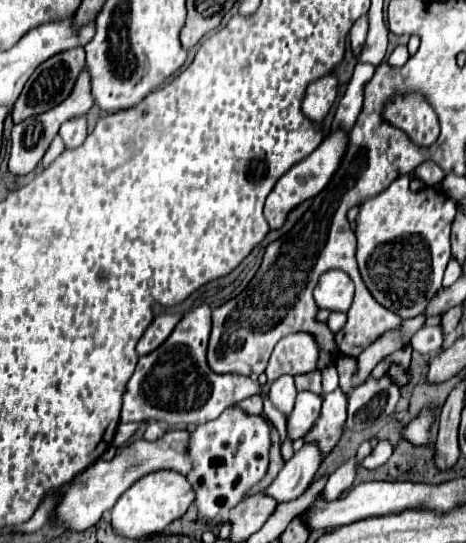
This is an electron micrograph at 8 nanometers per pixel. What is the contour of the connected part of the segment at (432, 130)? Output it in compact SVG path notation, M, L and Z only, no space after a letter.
M418 93L396 95L384 109L384 119L406 131L416 145L430 145L438 135L438 117L428 101Z

